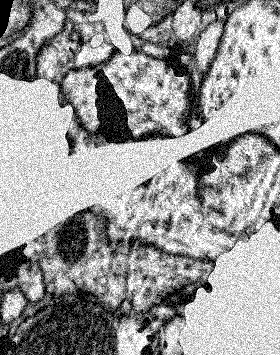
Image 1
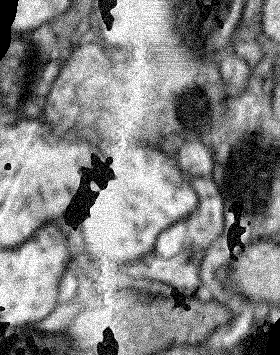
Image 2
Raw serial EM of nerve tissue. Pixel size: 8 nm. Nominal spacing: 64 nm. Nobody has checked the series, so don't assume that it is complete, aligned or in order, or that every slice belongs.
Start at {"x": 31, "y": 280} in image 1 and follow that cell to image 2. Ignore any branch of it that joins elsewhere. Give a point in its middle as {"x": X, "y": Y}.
{"x": 235, "y": 74}

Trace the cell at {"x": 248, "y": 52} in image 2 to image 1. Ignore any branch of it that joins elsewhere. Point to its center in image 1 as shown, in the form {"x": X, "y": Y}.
{"x": 10, "y": 307}

